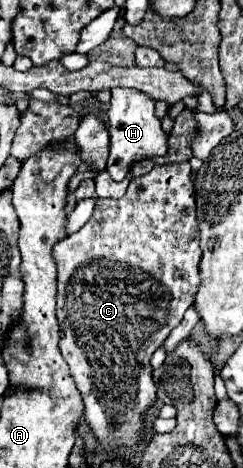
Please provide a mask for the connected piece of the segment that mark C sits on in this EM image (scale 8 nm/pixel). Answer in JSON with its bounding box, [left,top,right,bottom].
[53,163,201,449]

